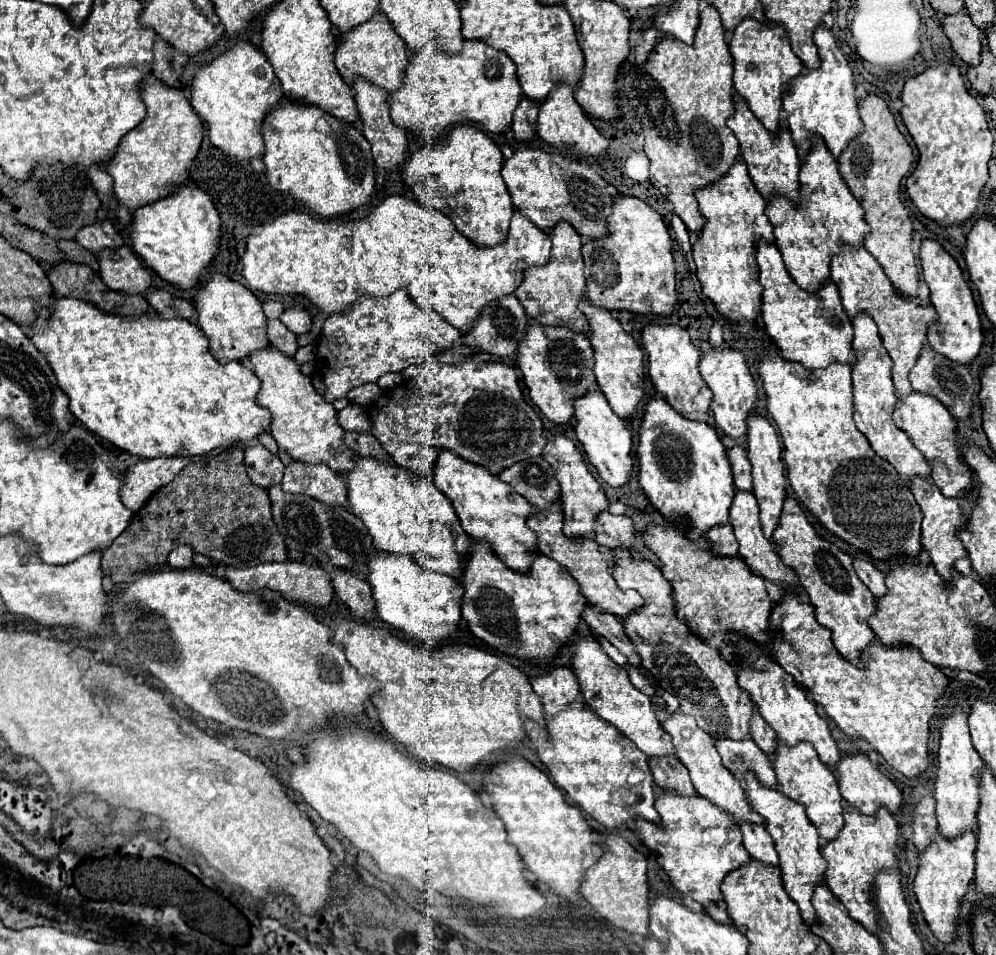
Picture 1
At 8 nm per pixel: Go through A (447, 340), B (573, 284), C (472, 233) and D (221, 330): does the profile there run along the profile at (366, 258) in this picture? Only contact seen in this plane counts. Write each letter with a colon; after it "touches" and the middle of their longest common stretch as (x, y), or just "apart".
A: touches (410, 299)
B: touches (535, 265)
C: touches (464, 235)
D: touches (250, 290)

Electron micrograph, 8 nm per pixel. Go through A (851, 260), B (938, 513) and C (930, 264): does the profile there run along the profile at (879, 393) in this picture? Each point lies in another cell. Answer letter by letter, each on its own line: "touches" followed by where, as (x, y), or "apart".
A: touches (884, 347)
B: touches (919, 477)
C: apart

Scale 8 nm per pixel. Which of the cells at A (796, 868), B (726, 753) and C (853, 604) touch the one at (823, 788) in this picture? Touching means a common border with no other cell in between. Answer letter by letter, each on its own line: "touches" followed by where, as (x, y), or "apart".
A: touches (804, 813)
B: touches (775, 773)
C: apart

